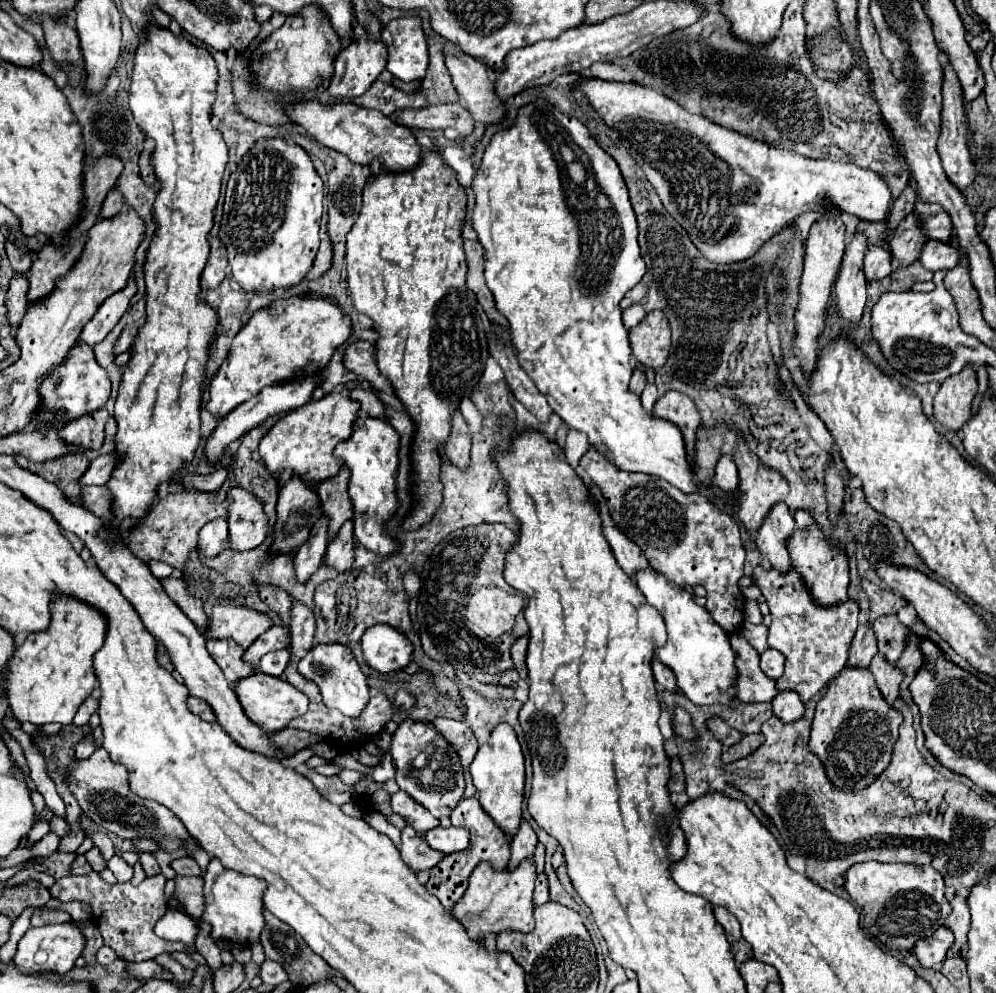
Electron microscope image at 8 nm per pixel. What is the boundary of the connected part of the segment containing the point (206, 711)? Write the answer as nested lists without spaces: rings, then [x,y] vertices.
[[[190,697],[188,705],[190,705],[190,711],[196,713],[196,715],[200,715],[202,719],[206,719],[206,721],[216,721],[216,715],[214,715],[212,707],[210,707],[206,701],[196,699],[196,697]]]

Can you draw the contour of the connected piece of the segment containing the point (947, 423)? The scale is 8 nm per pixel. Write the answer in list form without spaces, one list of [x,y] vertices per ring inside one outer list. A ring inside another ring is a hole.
[[[966,365],[962,369],[962,373],[956,373],[954,377],[948,377],[940,385],[940,391],[934,397],[934,417],[946,429],[958,431],[964,425],[964,421],[968,421],[970,415],[972,415],[972,399],[974,399],[974,395],[976,395],[976,371],[970,365]]]

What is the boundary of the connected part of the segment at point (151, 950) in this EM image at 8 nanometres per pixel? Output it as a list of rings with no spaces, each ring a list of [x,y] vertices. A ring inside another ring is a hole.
[[[96,871],[84,875],[84,877],[64,877],[56,881],[48,891],[50,897],[66,903],[66,901],[86,901],[92,907],[92,915],[98,923],[98,929],[102,933],[104,945],[116,951],[116,955],[124,961],[140,963],[146,959],[154,959],[160,953],[190,953],[190,949],[178,941],[164,941],[154,935],[156,921],[168,911],[166,899],[164,899],[164,875],[146,877],[140,885],[132,883],[106,883]]]

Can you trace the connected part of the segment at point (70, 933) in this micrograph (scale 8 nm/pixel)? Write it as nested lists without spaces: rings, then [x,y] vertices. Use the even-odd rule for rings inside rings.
[[[60,923],[60,925],[44,925],[44,927],[30,927],[18,943],[18,951],[14,955],[14,965],[22,975],[42,975],[42,973],[68,973],[76,959],[82,953],[82,933],[74,923]]]

